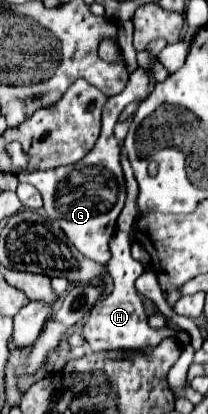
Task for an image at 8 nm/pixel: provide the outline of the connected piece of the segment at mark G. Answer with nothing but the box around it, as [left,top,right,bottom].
[18,67,154,265]

